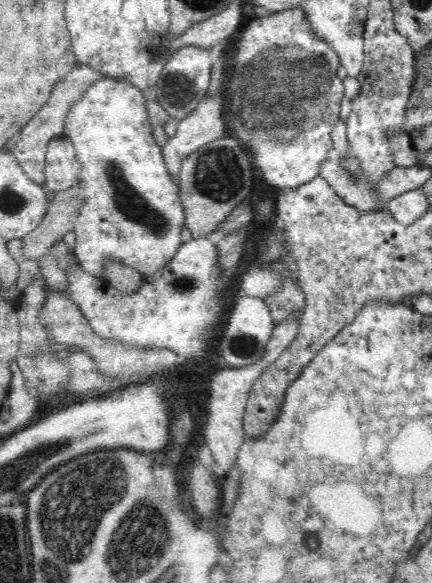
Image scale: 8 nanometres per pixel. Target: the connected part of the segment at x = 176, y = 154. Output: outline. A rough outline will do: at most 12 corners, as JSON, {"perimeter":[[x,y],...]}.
{"perimeter":[[221,94],[196,106],[162,147],[166,168],[179,185],[189,153],[226,138]]}

